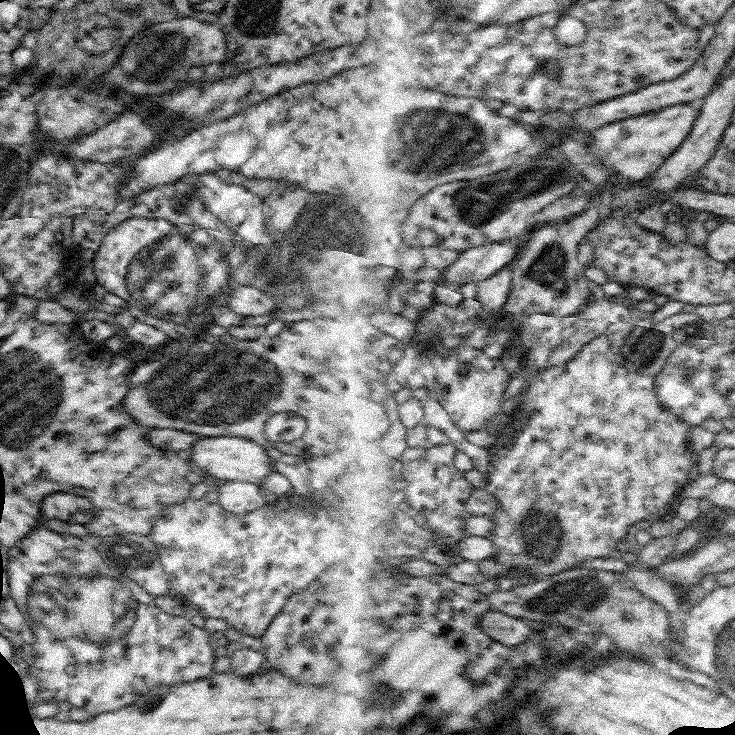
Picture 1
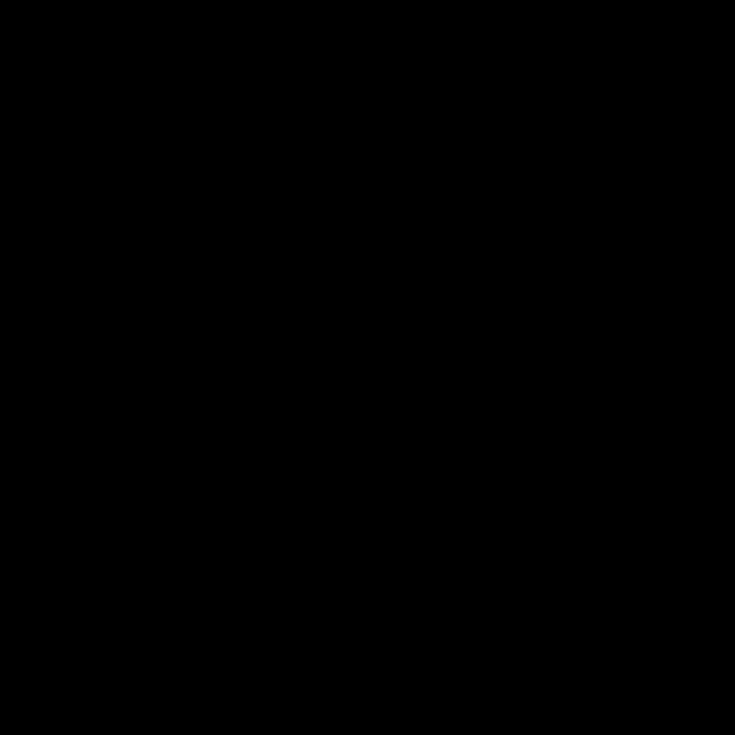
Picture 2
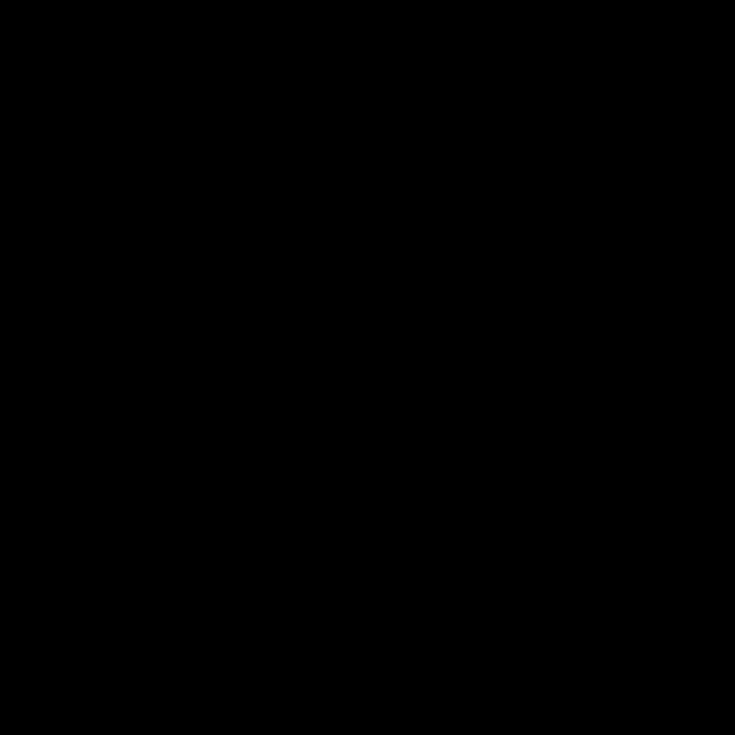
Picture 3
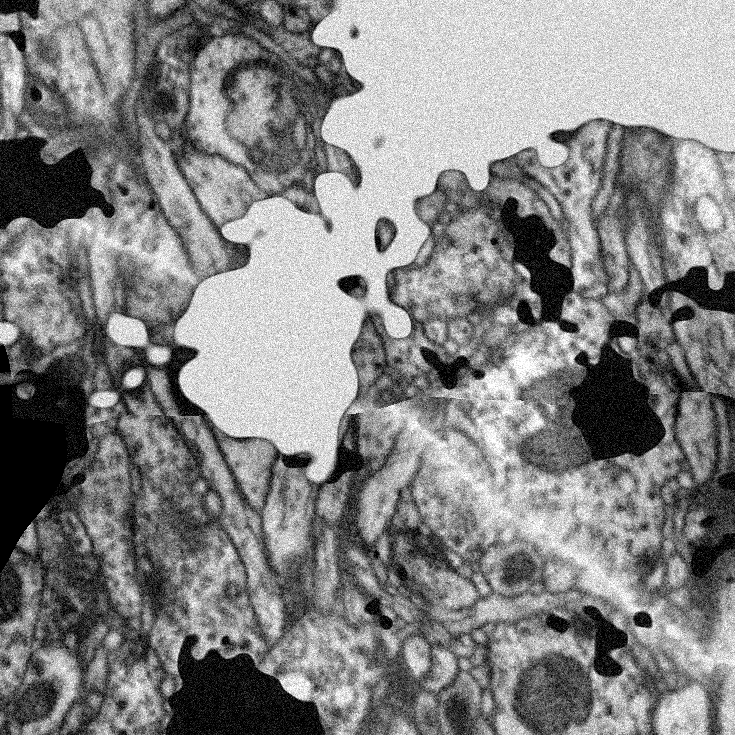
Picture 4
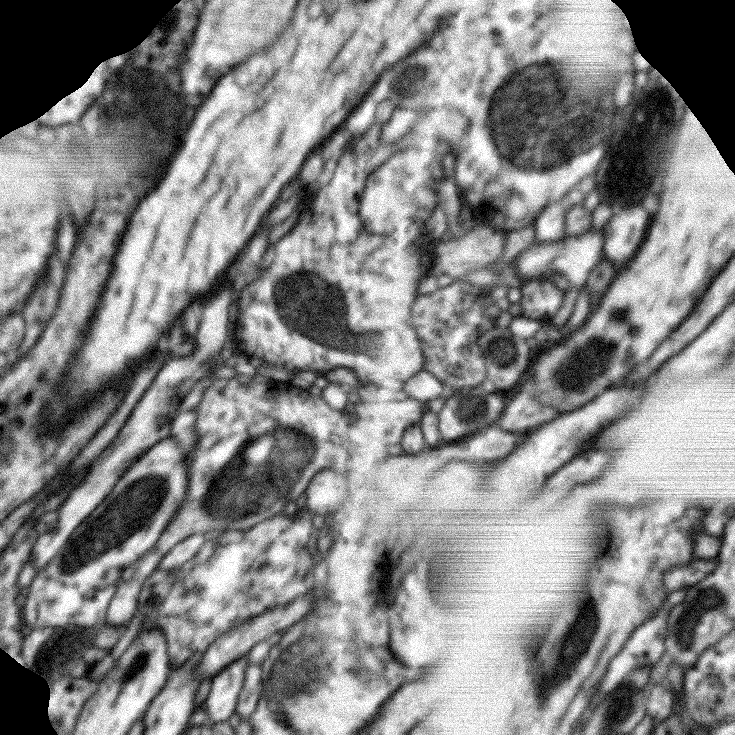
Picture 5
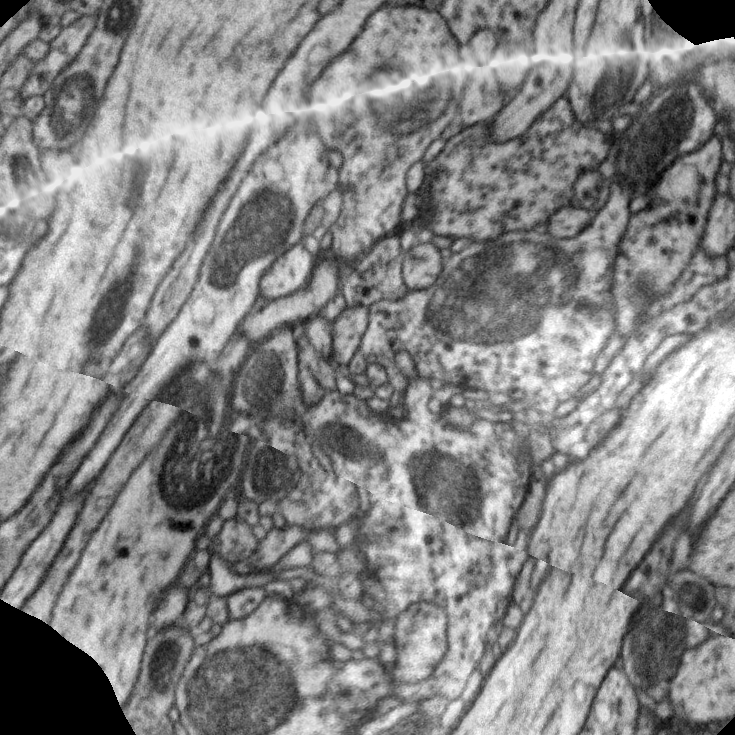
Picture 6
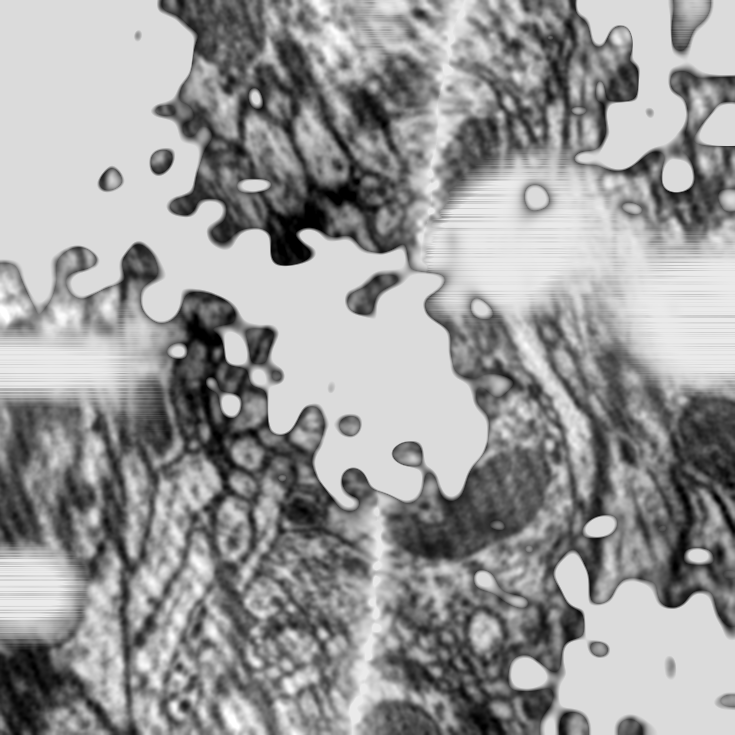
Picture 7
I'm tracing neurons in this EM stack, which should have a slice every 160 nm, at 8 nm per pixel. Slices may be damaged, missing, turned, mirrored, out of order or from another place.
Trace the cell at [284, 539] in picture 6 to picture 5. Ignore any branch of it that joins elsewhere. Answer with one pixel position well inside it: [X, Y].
[576, 255]

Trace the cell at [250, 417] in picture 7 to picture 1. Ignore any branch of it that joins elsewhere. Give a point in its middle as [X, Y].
[214, 390]

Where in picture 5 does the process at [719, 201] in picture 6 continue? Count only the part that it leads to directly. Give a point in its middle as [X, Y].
[147, 426]

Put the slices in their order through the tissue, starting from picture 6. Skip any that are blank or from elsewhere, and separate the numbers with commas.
6, 5, 7, 4, 1

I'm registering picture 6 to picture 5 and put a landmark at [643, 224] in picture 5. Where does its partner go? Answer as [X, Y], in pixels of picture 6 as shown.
[164, 602]

